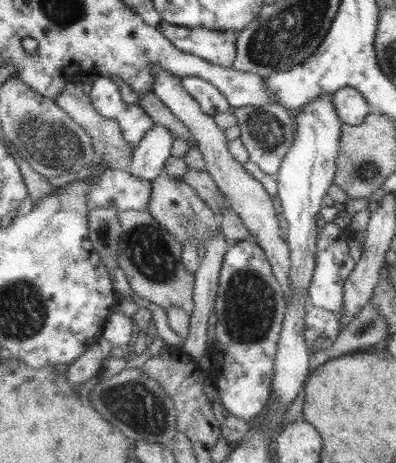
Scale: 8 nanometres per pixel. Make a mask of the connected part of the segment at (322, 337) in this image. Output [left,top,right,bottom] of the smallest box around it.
[304,306,341,352]

